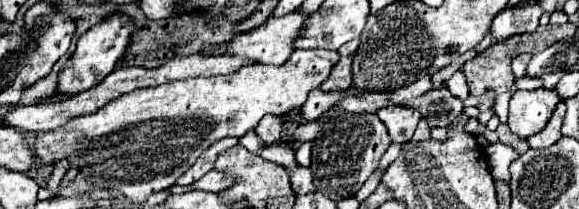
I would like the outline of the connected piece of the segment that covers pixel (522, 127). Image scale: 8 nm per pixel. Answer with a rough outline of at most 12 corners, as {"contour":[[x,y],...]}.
{"contour":[[556,89],[518,91],[508,125],[528,139],[562,101]]}

